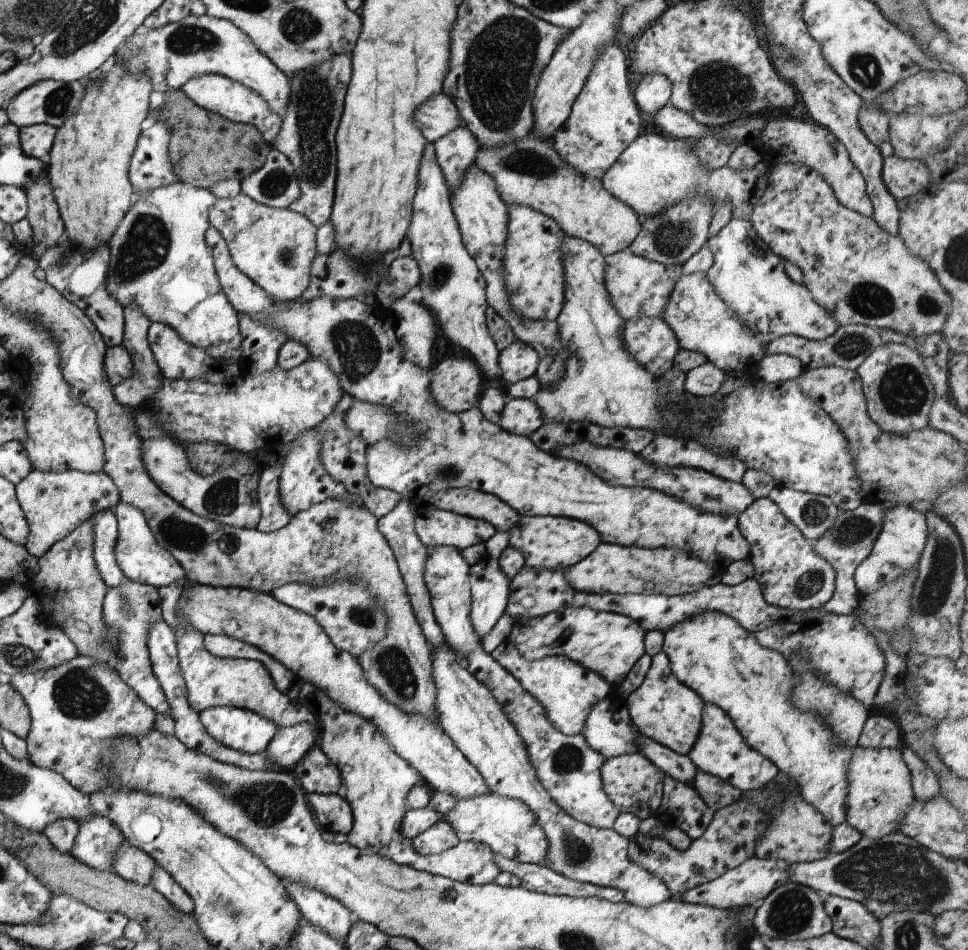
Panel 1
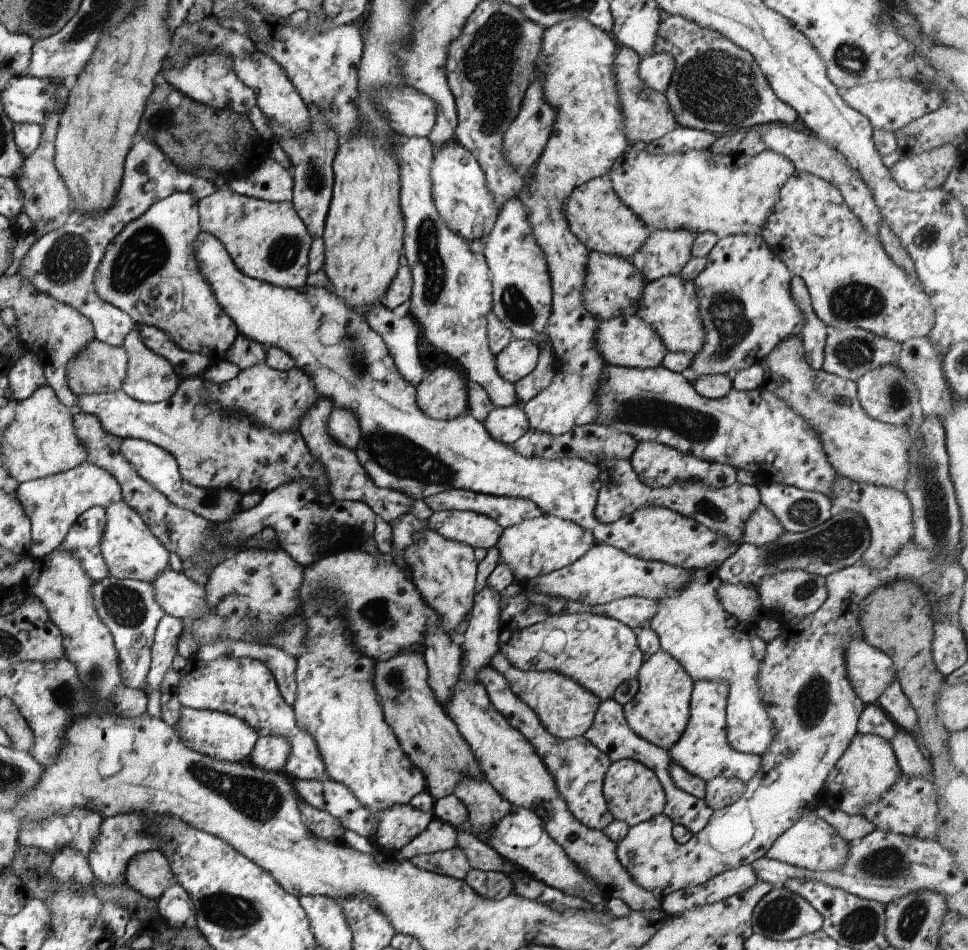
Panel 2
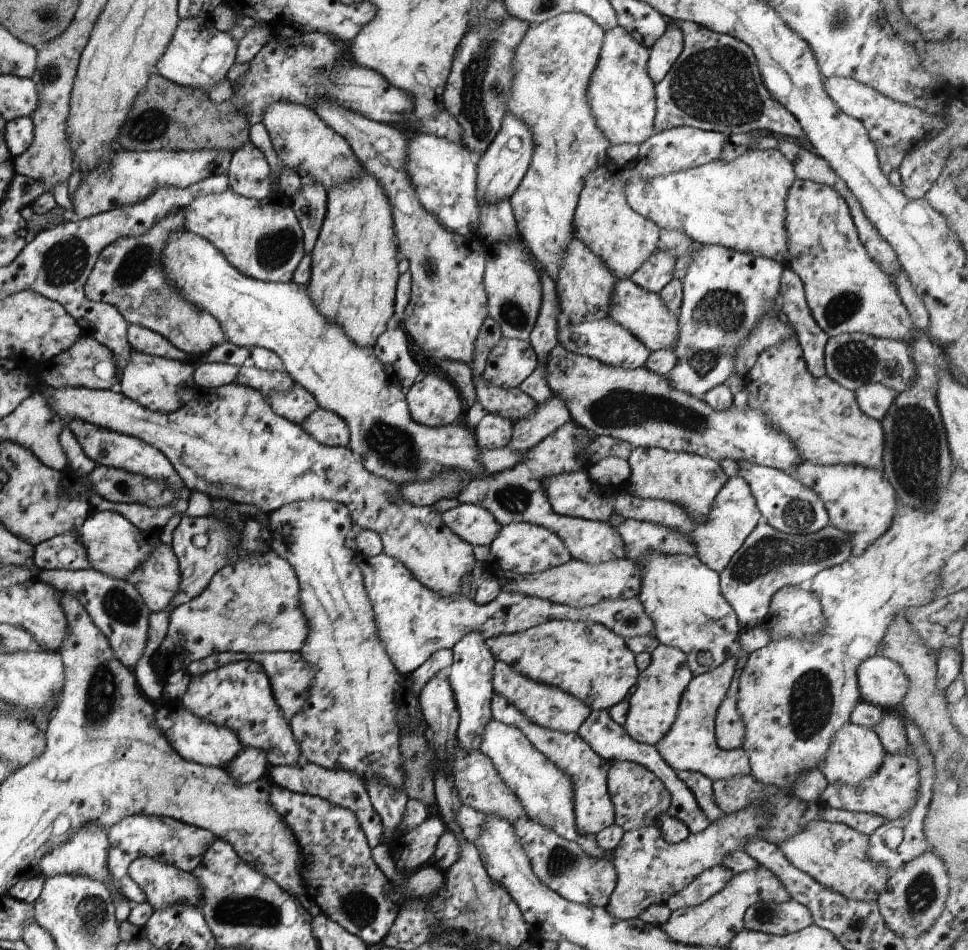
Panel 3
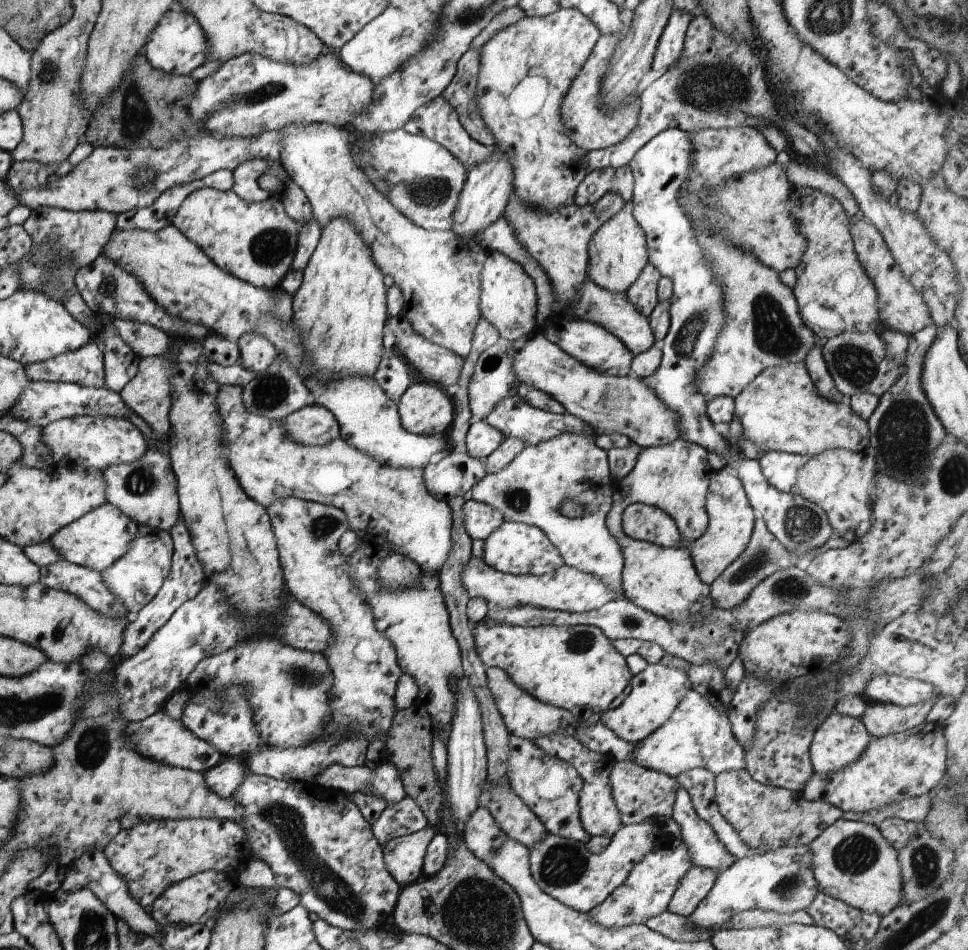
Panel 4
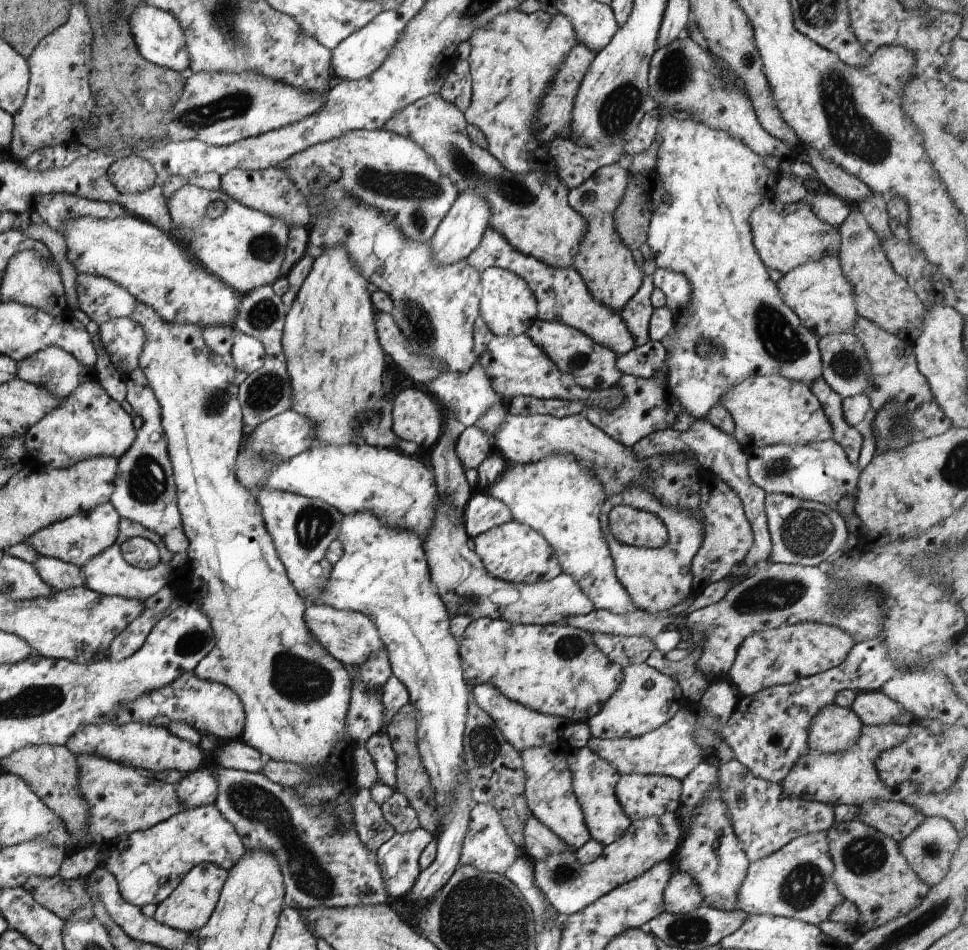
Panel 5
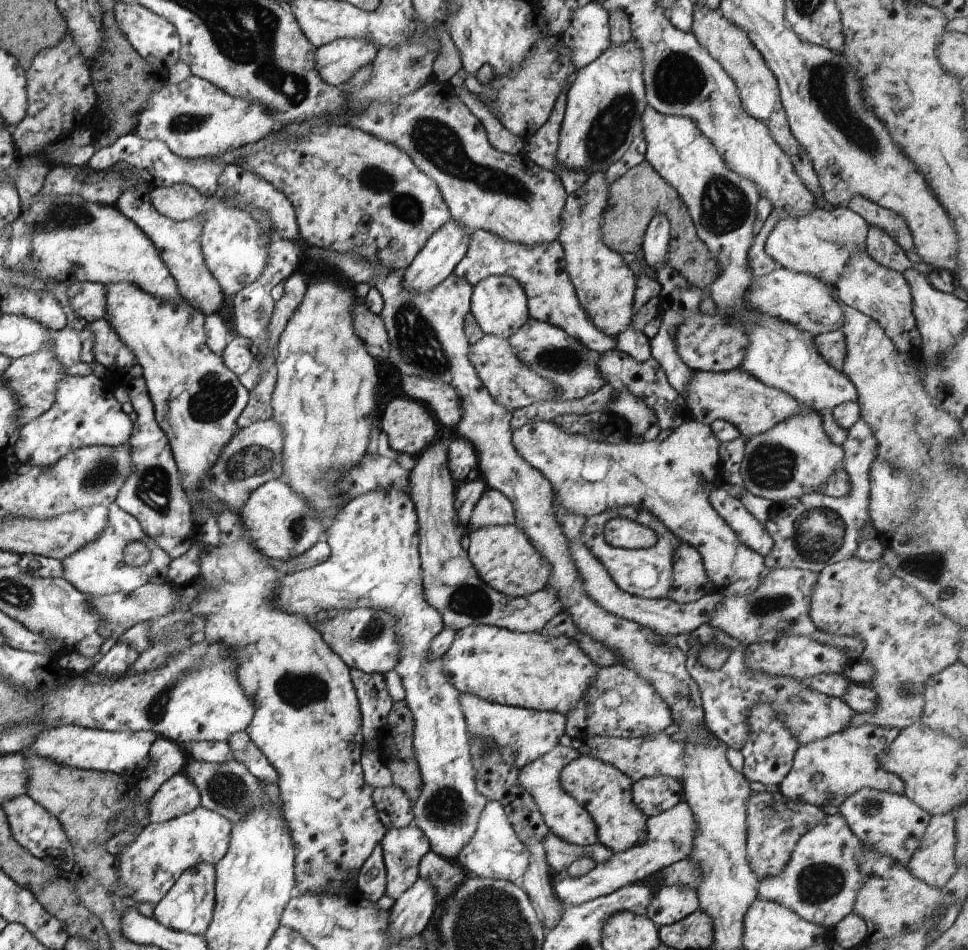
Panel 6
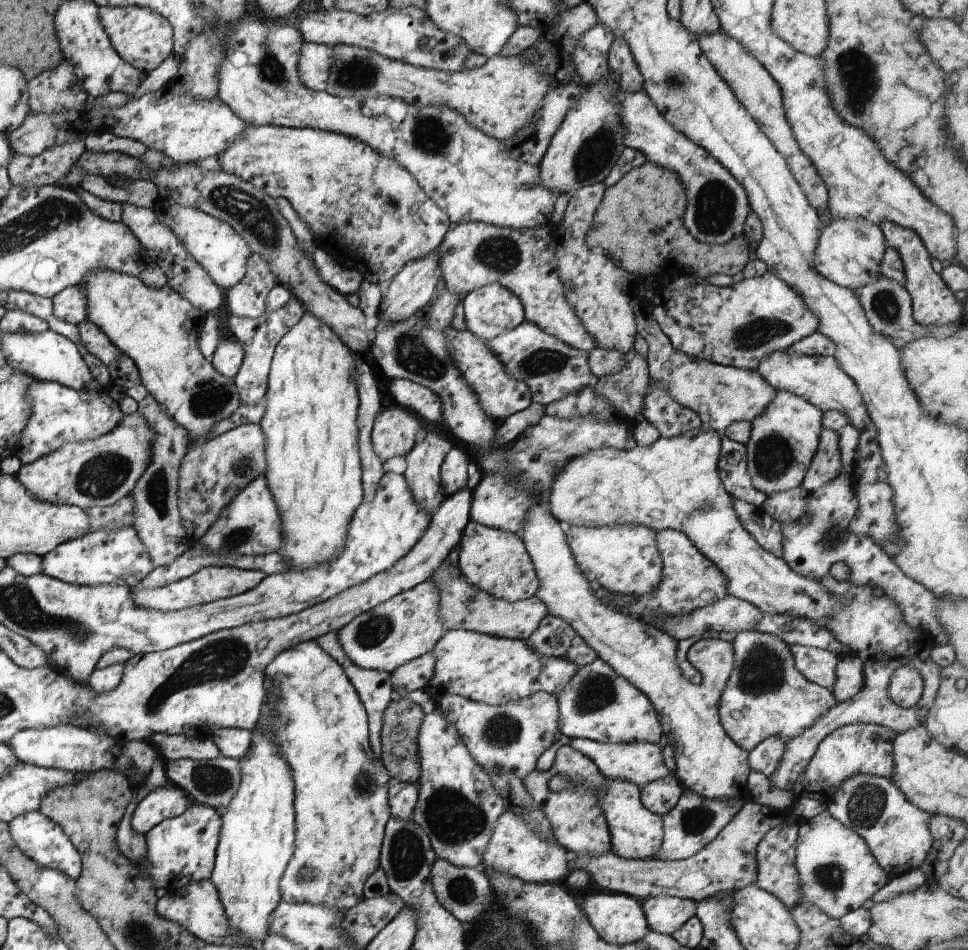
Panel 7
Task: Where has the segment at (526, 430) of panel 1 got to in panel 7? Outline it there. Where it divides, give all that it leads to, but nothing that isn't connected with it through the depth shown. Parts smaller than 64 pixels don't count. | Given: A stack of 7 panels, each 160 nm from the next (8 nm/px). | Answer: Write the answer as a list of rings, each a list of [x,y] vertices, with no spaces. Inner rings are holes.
[[[452,447],[445,456],[441,466],[441,485],[446,496],[467,488],[469,463],[466,455],[457,447]]]

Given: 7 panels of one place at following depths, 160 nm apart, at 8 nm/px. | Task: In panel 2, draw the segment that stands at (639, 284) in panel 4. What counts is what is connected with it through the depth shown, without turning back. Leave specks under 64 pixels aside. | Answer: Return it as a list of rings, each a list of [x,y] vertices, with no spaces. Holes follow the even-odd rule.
[[[684,229],[652,230],[649,239],[630,261],[648,283],[670,275],[680,275],[692,258],[695,236]]]

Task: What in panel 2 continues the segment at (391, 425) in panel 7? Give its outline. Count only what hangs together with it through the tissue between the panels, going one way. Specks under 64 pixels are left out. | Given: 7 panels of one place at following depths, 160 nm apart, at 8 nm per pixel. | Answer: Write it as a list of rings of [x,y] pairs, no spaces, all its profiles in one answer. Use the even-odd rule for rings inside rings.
[[[454,367],[435,368],[415,387],[416,404],[427,417],[445,421],[468,412],[467,383]]]

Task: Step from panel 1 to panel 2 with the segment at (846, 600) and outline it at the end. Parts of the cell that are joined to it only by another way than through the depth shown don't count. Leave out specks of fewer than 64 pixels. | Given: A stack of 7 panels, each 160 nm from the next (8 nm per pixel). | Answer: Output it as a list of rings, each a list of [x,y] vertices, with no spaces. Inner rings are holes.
[[[842,511],[806,532],[782,531],[774,542],[765,545],[742,542],[718,567],[719,577],[729,585],[756,587],[756,592],[763,577],[776,571],[803,570],[809,575],[827,577],[830,573],[860,562],[870,541],[871,536],[864,517],[850,511]]]

